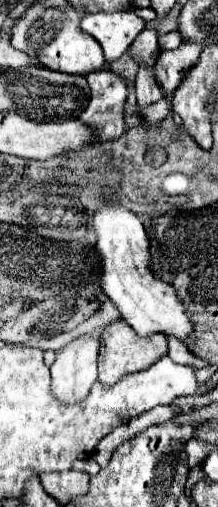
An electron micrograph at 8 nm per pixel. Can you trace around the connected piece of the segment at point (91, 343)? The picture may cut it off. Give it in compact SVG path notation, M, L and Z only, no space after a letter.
M82 334L64 348L56 350L56 360L50 366L56 398L62 402L82 400L98 378L96 360L98 340L90 334Z

